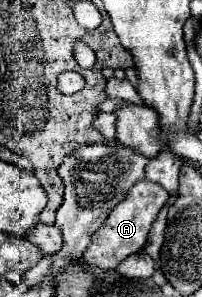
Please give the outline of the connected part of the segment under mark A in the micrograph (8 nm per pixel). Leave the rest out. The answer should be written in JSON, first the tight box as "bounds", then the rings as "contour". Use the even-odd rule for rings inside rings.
{"bounds":[83,179,169,271],"contour":[[[147,179],[135,183],[131,193],[127,193],[127,197],[119,205],[115,205],[115,209],[111,209],[103,225],[93,233],[91,243],[83,253],[83,261],[91,267],[109,271],[109,269],[115,269],[131,253],[139,253],[145,247],[147,233],[153,221],[157,219],[157,213],[161,211],[161,207],[167,203],[167,199],[169,199],[169,193],[161,185]]]}

